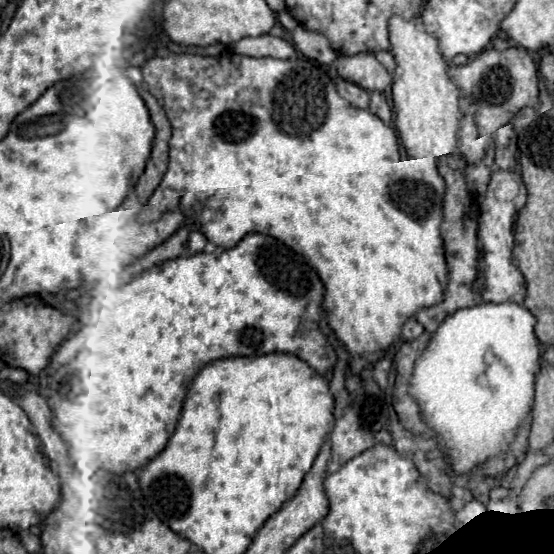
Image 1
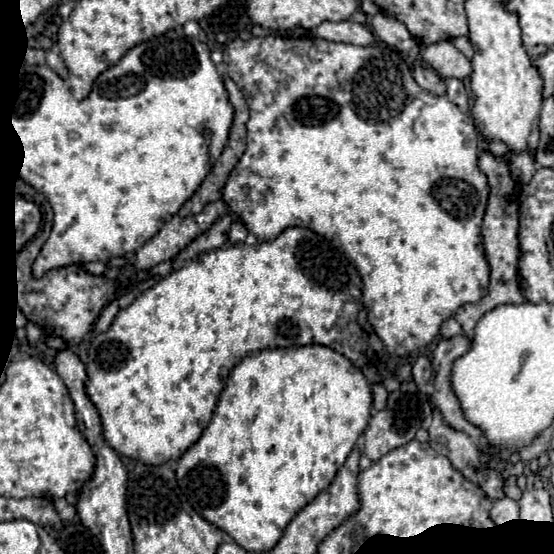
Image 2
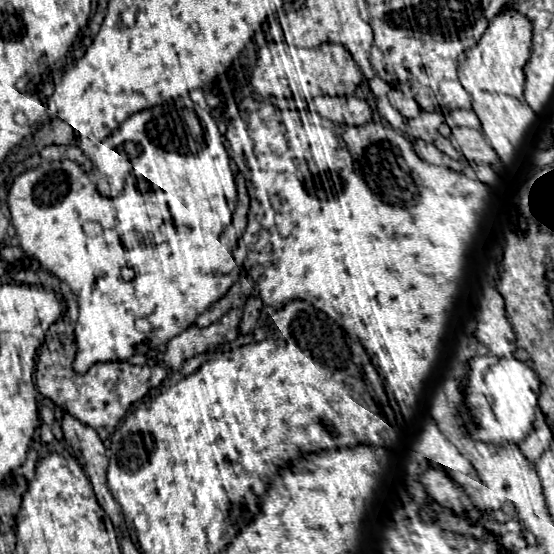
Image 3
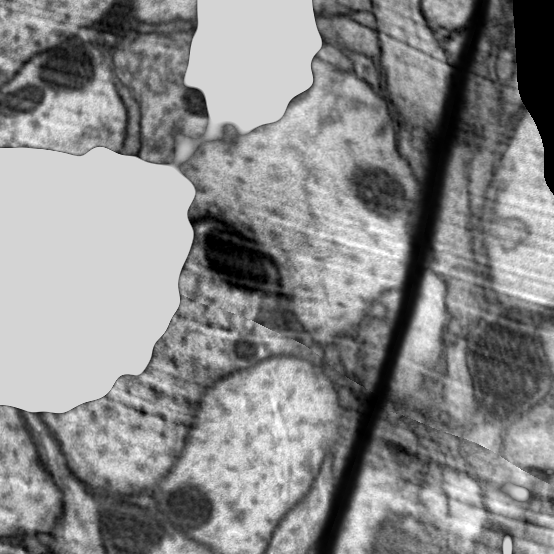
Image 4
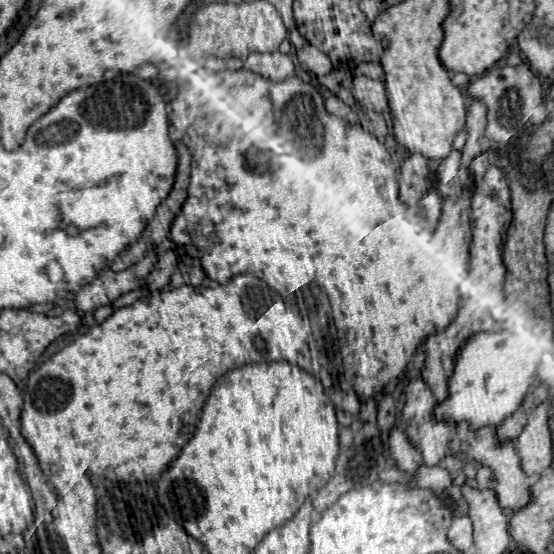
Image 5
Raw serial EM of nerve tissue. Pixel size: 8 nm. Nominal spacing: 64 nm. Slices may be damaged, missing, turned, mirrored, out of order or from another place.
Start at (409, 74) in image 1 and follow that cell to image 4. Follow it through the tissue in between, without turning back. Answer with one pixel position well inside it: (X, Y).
(418, 70)

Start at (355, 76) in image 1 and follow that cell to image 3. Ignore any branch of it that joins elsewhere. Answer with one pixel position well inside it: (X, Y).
(470, 144)

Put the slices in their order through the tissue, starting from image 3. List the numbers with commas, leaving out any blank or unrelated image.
3, 5, 4, 2, 1

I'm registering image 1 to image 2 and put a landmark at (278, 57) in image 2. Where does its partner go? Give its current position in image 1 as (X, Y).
(199, 74)

